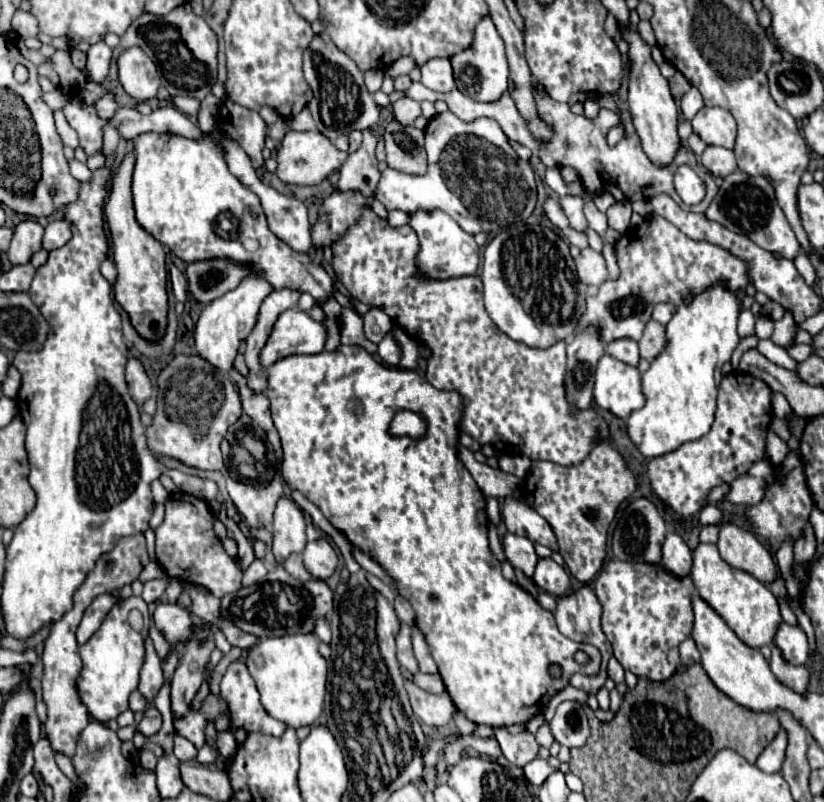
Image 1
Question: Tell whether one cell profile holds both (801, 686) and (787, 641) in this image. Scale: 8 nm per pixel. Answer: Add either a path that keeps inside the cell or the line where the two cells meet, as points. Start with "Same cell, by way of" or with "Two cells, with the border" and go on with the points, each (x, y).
Two cells, with the border (774, 643), (777, 644), (777, 646), (781, 649), (782, 657), (785, 658), (785, 660), (789, 662), (789, 664), (807, 665)

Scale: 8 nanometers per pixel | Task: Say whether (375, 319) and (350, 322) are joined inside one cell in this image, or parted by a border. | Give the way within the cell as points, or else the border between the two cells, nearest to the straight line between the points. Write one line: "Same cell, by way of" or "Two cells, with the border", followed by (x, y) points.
Two cells, with the border (362, 316), (365, 338), (367, 338), (367, 340), (370, 340), (371, 342), (374, 342), (375, 344), (378, 344)

